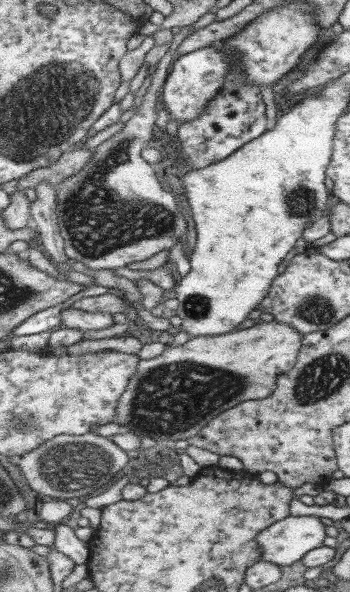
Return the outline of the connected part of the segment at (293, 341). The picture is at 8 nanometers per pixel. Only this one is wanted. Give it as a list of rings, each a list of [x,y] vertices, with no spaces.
[[[272,321],[224,335],[191,337],[182,345],[170,345],[158,357],[143,359],[121,397],[117,420],[125,430],[157,440],[188,440],[197,436],[220,414],[248,400],[269,398],[280,377],[297,366],[303,334],[287,323]]]

